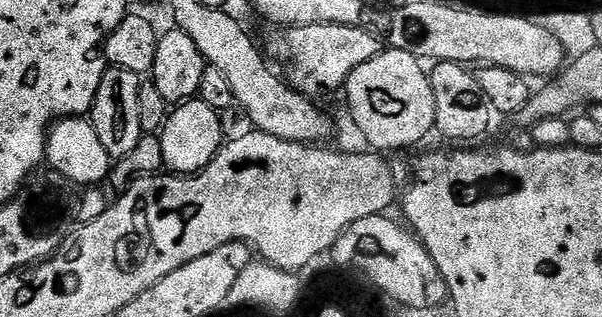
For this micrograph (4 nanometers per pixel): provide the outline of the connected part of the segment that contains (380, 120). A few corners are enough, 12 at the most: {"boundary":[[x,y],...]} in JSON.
{"boundary":[[389,47],[348,75],[348,112],[369,149],[433,135],[425,65]]}

